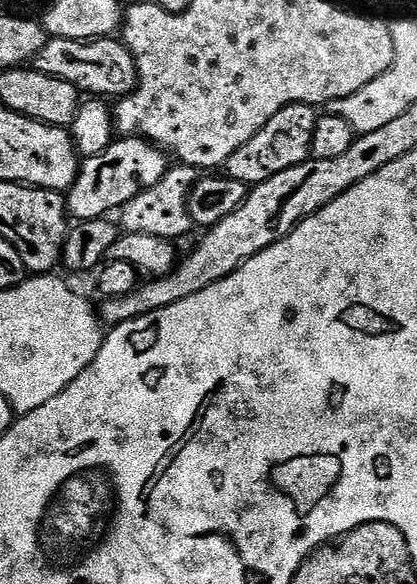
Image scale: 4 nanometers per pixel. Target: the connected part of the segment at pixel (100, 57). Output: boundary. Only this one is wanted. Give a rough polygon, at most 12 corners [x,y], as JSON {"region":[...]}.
{"region":[[118,37],[47,38],[32,67],[90,97],[125,97],[136,61]]}

